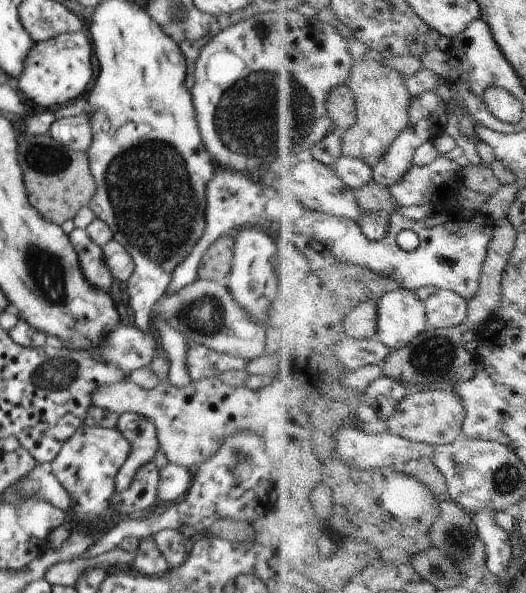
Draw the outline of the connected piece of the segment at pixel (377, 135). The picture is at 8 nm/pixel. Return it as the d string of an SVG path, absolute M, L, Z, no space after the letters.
M375 53L366 54L364 60L355 65L347 83L357 99L358 123L344 133L343 156L364 160L372 167L381 164L398 138L409 128L414 100L407 86L408 78L398 70L384 66L382 61L383 58Z

